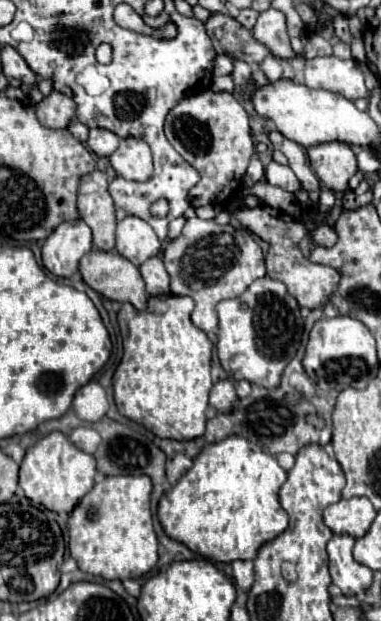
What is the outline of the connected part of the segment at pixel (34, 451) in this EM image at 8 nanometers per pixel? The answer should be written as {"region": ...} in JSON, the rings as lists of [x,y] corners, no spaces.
{"region":[[[52,431],[26,449],[26,457],[20,465],[20,487],[26,497],[38,507],[56,513],[70,513],[76,503],[86,495],[94,485],[96,475],[96,459],[82,449],[78,449],[66,435],[60,431]]]}

